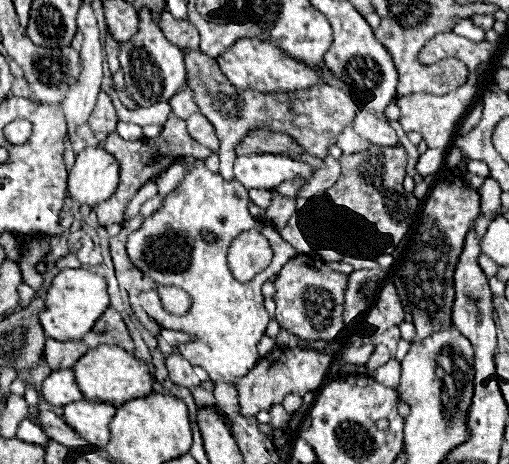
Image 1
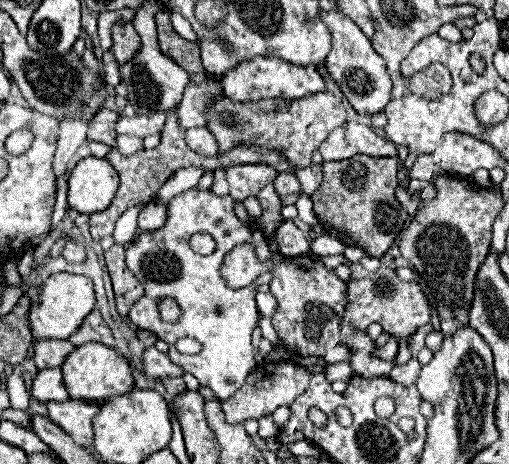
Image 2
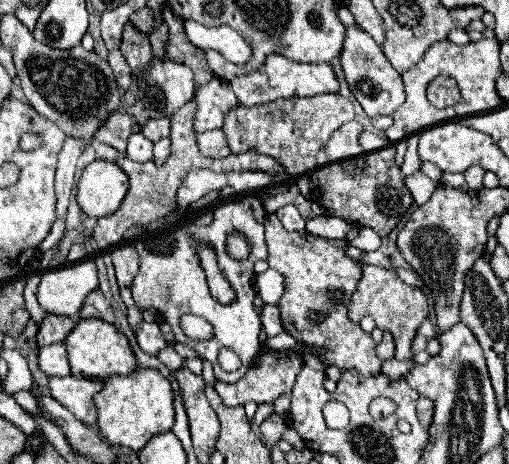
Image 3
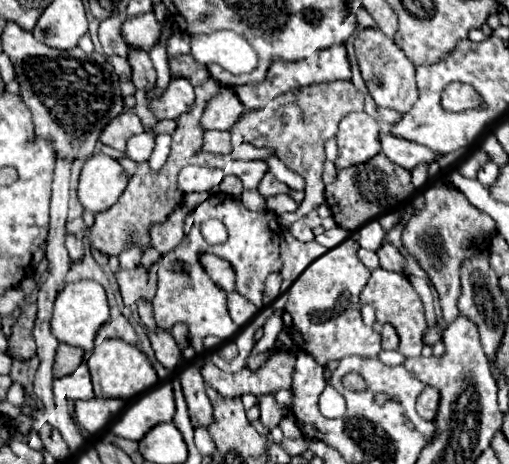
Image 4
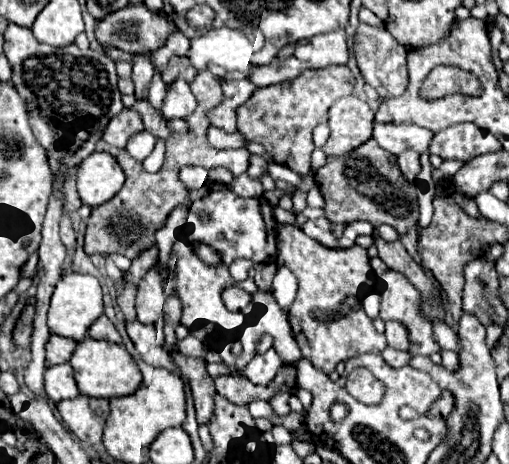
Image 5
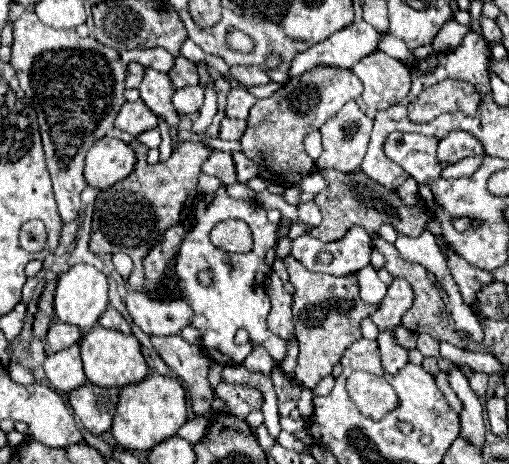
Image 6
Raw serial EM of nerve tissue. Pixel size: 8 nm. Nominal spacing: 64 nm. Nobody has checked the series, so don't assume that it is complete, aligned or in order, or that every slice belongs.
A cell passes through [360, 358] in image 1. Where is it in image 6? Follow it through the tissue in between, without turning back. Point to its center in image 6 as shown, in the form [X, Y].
[406, 339]

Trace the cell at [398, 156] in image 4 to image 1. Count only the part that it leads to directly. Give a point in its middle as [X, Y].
[380, 132]

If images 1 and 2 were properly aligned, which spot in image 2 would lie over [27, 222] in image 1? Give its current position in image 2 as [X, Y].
[13, 222]

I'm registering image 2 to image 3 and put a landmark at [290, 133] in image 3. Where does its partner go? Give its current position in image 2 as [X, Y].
[283, 130]

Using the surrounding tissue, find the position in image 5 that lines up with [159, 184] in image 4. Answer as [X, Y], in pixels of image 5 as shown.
[155, 182]

